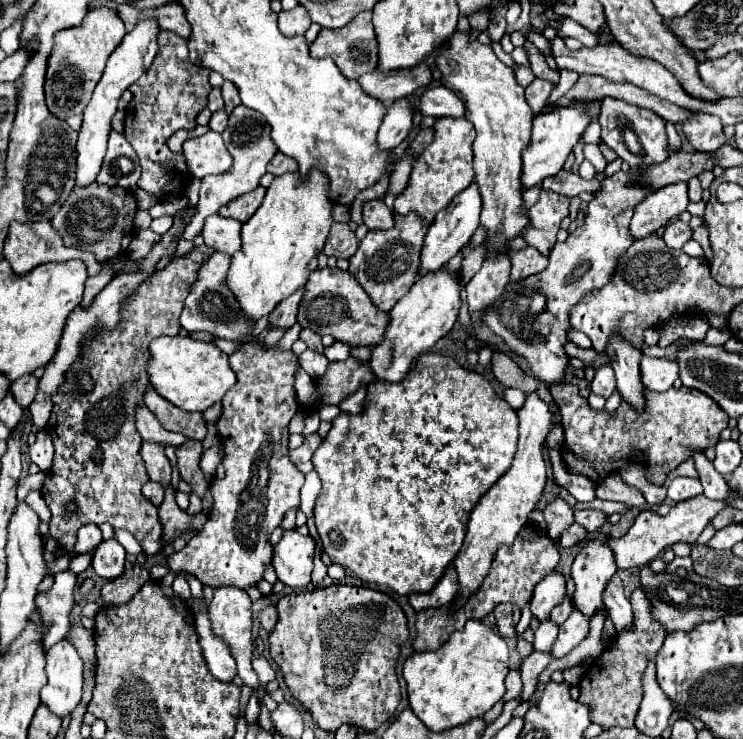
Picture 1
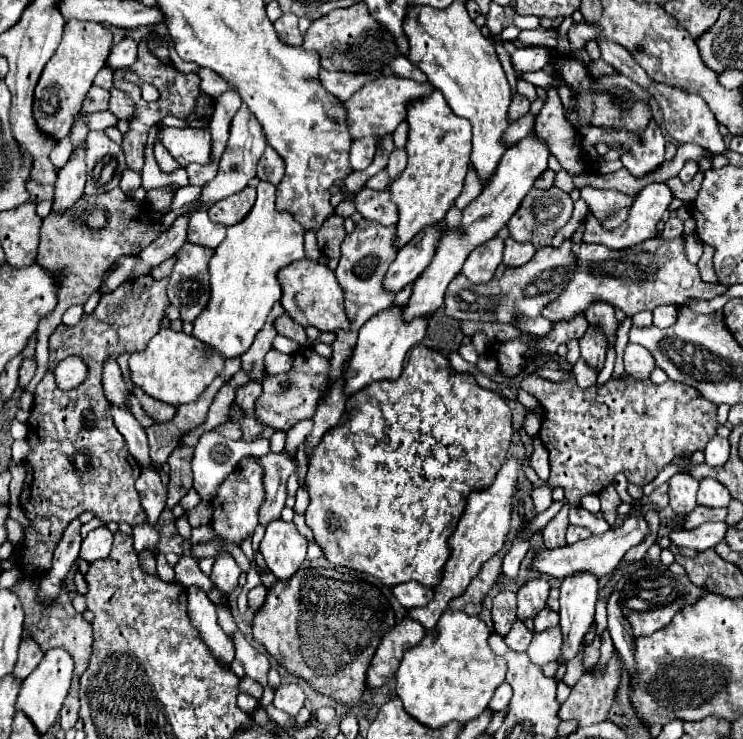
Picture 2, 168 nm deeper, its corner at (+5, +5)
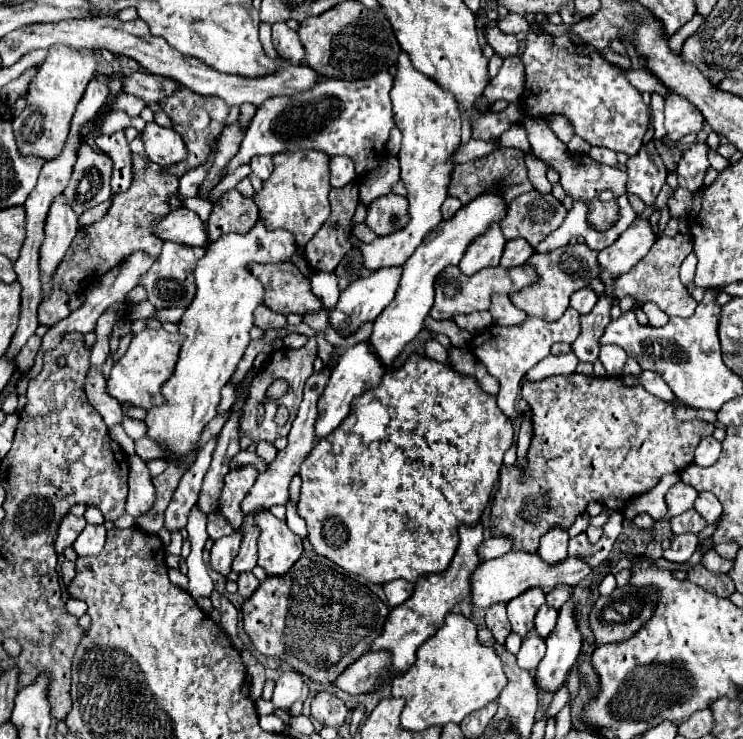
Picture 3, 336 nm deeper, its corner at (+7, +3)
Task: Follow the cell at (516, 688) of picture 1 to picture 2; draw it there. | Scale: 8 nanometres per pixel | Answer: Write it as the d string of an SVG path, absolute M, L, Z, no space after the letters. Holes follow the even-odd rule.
M504 681L504 683L494 691L494 697L492 697L492 701L490 701L490 709L492 709L492 711L500 711L500 709L508 707L510 699L512 699L512 687Z

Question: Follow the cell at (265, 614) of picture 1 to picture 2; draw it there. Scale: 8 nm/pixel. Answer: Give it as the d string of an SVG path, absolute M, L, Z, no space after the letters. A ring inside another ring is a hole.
M264 585L254 587L254 589L248 593L248 607L250 607L252 611L258 611L258 609L264 605L264 601L266 601L266 593L268 593L268 589L266 589Z

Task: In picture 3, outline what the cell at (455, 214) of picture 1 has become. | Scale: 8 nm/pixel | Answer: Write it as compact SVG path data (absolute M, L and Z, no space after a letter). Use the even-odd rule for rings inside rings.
M396 267L396 269L380 269L376 273L370 273L364 279L356 279L350 287L346 287L340 293L338 303L330 311L330 315L328 315L330 327L346 337L349 334L356 333L364 323L374 321L382 313L382 309L392 301L398 281L400 281L400 267Z

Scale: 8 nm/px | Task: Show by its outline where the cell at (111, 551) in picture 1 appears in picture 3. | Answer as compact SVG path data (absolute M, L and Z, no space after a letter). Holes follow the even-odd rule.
M86 525L72 543L72 547L78 555L96 555L104 549L104 543L106 543L104 525Z

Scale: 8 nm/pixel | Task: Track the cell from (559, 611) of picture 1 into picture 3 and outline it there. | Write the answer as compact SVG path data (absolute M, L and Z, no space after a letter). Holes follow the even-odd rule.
M556 587L550 593L546 593L546 603L556 607L556 609L560 609L568 599L570 599L570 589L568 587Z

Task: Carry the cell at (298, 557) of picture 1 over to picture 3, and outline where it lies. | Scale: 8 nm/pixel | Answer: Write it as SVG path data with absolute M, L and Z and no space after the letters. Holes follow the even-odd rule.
M270 511L256 515L258 535L258 565L268 575L284 575L302 555L302 539L294 535L286 521L276 519Z

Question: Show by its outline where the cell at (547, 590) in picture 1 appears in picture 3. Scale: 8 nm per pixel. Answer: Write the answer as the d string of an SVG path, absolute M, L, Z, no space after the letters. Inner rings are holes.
M528 589L528 593L522 593L520 597L512 599L506 605L512 631L516 635L520 635L520 637L526 637L526 633L534 629L534 615L536 615L536 611L544 603L546 603L544 591L540 591L540 589Z

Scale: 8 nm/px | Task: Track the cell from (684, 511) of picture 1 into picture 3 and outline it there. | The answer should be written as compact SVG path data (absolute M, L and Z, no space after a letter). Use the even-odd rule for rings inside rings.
M510 551L502 557L482 561L470 575L470 593L472 593L472 607L486 611L494 603L508 603L510 599L522 595L524 591L538 587L538 589L554 589L556 585L568 585L574 587L578 585L584 577L588 577L592 569L580 561L580 557L568 557L560 565L544 565L540 561L540 555L530 555L530 553L516 553Z

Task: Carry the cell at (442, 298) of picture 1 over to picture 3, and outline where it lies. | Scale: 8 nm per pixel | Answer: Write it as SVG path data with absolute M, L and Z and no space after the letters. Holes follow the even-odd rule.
M366 341L356 343L352 349L348 349L340 361L336 363L336 367L330 373L330 379L318 399L318 419L316 419L316 429L314 435L316 439L324 439L328 437L334 429L338 429L338 425L348 417L350 413L350 403L354 397L360 397L364 391L374 389L376 385L380 385L382 375L386 373L386 367L378 361L378 357L374 357L374 351L370 349L370 345Z

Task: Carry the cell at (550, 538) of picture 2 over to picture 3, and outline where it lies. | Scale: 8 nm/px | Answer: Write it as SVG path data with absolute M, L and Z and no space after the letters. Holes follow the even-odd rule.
M560 527L550 529L550 533L546 533L540 539L538 555L548 565L556 565L556 563L564 561L568 557L566 551L568 551L568 533L564 529L560 529Z

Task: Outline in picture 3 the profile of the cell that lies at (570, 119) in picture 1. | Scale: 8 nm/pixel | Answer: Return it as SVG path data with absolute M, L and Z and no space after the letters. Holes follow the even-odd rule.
M490 191L476 197L466 207L462 207L456 213L456 217L452 217L450 221L442 221L436 229L432 229L432 233L424 237L420 247L402 265L402 277L396 289L396 297L392 305L388 305L384 313L376 317L372 333L368 337L368 345L372 347L372 351L376 351L376 357L382 361L384 367L390 367L394 359L400 355L400 351L406 347L406 343L410 343L424 327L424 319L428 317L434 301L432 285L436 281L436 273L440 273L440 269L444 269L446 265L458 265L460 257L464 255L464 249L472 243L472 237L484 233L488 223L492 225L492 221L502 221L504 213L506 213L506 203L500 199L498 193Z

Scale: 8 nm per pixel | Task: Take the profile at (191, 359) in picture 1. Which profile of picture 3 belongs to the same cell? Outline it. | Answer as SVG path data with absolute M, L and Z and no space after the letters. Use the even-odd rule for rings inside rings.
M144 329L132 341L126 353L114 363L108 379L106 379L106 393L120 403L130 403L132 407L150 409L152 405L160 403L160 385L168 381L172 369L176 365L176 357L180 353L184 337L180 333L168 333L164 329Z

